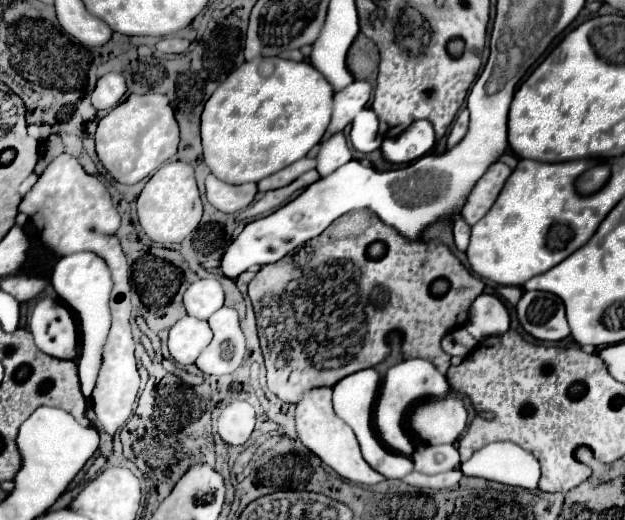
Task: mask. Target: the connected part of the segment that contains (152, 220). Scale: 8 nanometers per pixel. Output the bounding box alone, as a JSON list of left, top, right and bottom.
[137,162,203,244]

